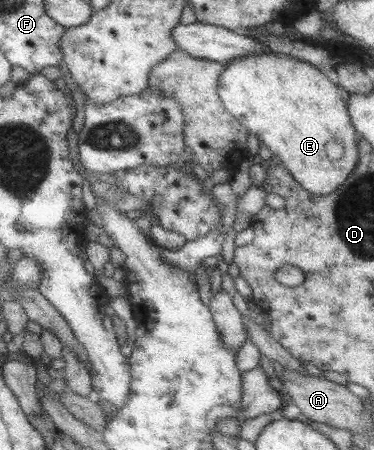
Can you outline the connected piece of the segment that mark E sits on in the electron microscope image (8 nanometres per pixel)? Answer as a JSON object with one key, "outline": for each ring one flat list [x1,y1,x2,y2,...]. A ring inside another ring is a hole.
{"outline":[[270,52,258,53,258,55,246,55,246,57,236,57,232,61,225,63,224,71,218,75,216,93,224,106,224,109,233,115,248,131,255,135,262,143,284,164,284,167,290,172,290,175,312,195,328,195,333,192,345,179,348,174,353,171,357,159,357,145,355,137,358,135,354,126,351,124,349,115,346,111,344,99,340,96,340,91,334,83,331,83,326,76,322,75,316,67,312,67,306,61,300,61,288,55]]}

